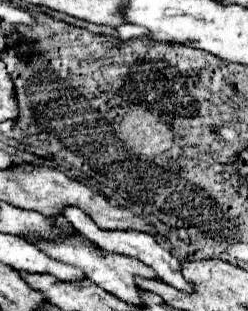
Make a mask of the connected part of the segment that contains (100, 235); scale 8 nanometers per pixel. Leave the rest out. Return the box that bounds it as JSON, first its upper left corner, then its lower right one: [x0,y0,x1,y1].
[63,206,191,290]

